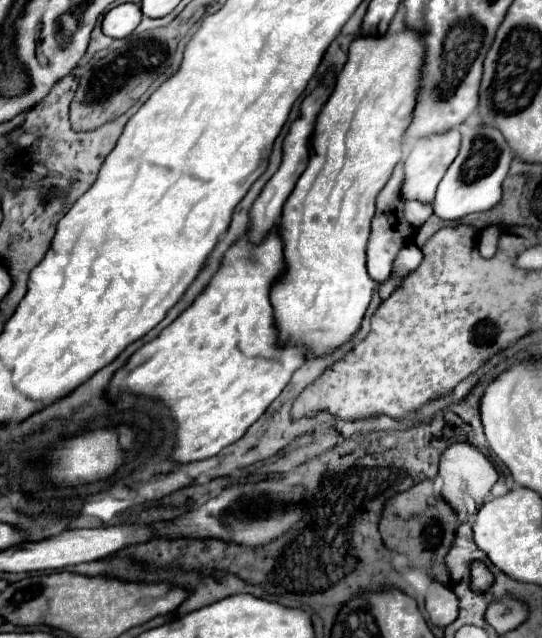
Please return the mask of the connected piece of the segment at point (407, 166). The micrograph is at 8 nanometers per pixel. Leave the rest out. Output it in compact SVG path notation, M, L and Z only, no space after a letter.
M452 129L450 133L444 133L442 137L424 137L418 139L416 145L412 147L410 155L404 161L404 185L402 185L402 197L404 199L416 199L422 201L426 205L434 203L434 193L436 193L436 185L440 183L442 175L446 173L446 169L450 167L450 163L456 159L461 146L461 135L456 129Z

